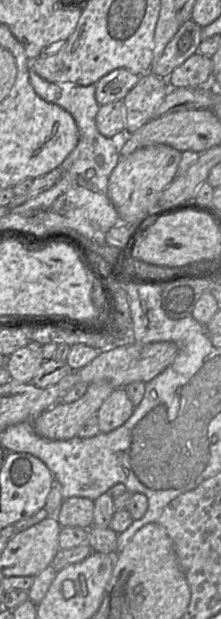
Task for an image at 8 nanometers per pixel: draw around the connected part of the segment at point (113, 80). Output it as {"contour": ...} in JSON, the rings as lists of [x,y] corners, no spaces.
{"contour":[[[126,68],[114,69],[96,82],[96,101],[99,105],[105,105],[116,100],[123,100],[139,78],[140,75]]]}

